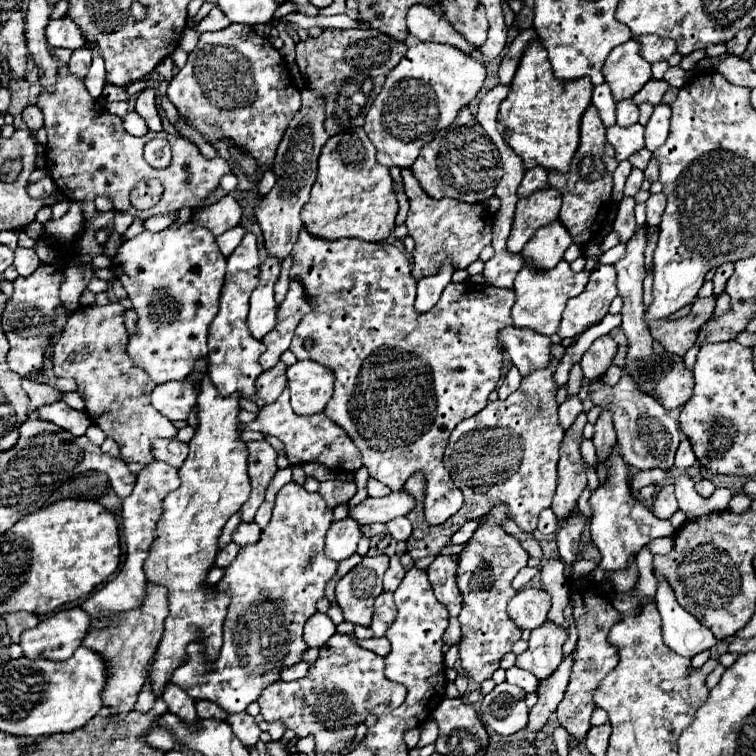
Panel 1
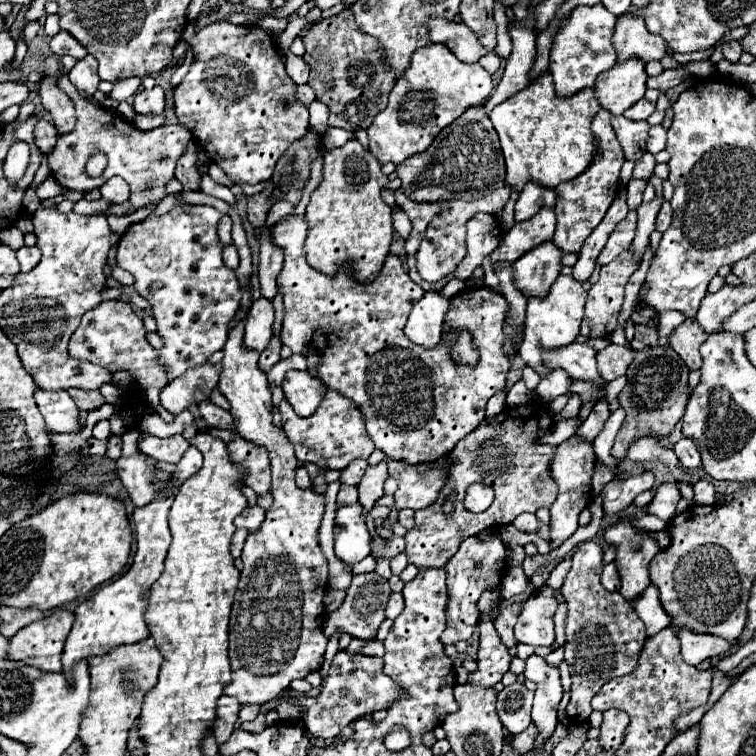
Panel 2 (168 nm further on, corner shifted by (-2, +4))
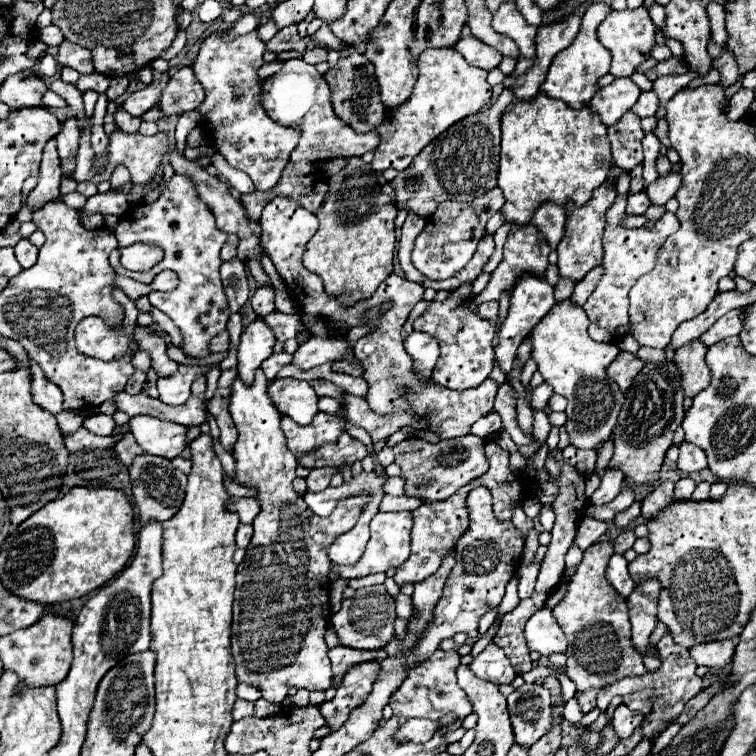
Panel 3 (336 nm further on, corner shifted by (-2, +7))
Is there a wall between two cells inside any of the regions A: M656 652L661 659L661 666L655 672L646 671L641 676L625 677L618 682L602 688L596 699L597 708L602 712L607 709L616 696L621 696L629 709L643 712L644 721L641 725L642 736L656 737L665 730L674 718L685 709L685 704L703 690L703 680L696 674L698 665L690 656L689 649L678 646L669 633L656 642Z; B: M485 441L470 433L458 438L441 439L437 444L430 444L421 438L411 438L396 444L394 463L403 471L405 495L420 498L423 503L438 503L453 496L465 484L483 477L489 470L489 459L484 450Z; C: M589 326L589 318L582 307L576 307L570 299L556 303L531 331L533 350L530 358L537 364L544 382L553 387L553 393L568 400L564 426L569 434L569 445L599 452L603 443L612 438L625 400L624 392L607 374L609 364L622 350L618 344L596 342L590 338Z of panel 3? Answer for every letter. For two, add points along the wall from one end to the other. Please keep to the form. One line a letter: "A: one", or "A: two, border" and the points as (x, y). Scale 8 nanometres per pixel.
A: one
B: one
C: one

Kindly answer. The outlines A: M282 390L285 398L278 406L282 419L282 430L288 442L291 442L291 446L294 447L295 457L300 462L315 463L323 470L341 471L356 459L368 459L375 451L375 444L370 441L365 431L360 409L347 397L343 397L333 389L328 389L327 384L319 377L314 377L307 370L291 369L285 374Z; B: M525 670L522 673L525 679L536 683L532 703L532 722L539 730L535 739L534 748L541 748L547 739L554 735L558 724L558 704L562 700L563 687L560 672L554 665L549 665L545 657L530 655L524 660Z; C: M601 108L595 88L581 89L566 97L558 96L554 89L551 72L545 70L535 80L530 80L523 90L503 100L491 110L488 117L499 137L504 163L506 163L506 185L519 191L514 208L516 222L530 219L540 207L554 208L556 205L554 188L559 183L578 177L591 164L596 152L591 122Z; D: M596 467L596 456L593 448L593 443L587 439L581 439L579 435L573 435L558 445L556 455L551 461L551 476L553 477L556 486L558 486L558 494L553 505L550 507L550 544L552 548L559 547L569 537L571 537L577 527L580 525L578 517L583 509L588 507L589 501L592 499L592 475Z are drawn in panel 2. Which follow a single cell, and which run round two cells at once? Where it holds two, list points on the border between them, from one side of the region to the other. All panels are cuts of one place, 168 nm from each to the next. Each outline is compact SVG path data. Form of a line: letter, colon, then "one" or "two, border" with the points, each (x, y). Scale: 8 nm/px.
A: two, border (327, 388), (319, 405), (309, 416), (300, 416), (285, 397)
B: one
C: two, border (553, 190), (549, 186), (530, 180), (519, 192)
D: one

